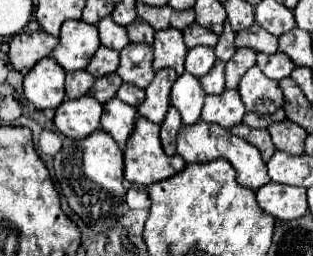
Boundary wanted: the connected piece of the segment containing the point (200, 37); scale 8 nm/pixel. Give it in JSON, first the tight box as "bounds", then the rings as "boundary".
{"bounds":[183,22,217,48],"boundary":[[[193,22],[191,26],[187,26],[183,30],[183,36],[185,36],[187,48],[195,48],[199,44],[203,44],[203,46],[215,46],[217,44],[217,34],[213,34],[211,30],[199,26],[197,22]]]}

